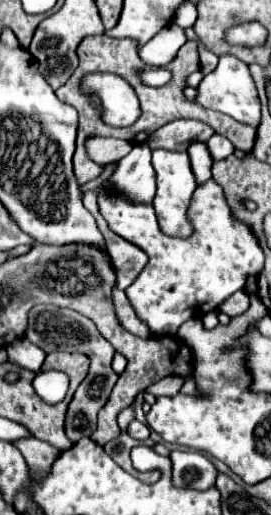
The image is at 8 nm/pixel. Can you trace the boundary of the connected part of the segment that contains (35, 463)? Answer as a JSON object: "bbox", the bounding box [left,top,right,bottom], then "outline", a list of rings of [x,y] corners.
{"bbox":[16,437,60,481],"outline":[[[32,437],[28,441],[20,439],[20,443],[16,443],[16,447],[24,455],[24,461],[28,463],[32,481],[44,479],[44,475],[48,475],[52,463],[56,461],[56,455],[60,453],[60,449],[54,449],[54,447],[50,447],[50,443],[38,441],[36,437]]]}

